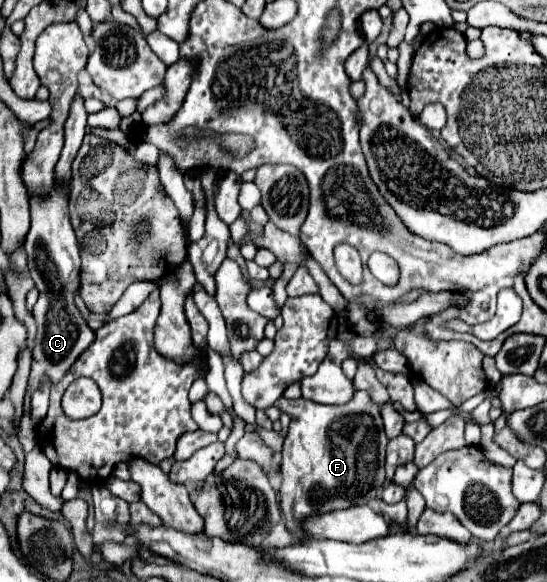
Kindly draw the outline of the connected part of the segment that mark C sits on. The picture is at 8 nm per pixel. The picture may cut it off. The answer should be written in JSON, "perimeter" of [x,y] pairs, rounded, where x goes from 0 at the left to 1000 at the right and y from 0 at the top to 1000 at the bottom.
{"perimeter":[[[97,326],[93,340],[57,344],[57,392],[46,409],[46,433],[57,478],[71,498],[71,515],[60,526],[60,540],[68,550],[68,581],[53,646],[53,674],[46,680],[46,718],[35,735],[64,735],[53,715],[53,680],[71,663],[71,653],[79,646],[90,646],[93,656],[108,656],[141,619],[141,612],[174,584],[174,570],[159,560],[137,526],[137,509],[144,505],[148,443],[137,399],[126,381],[119,333]]]}

